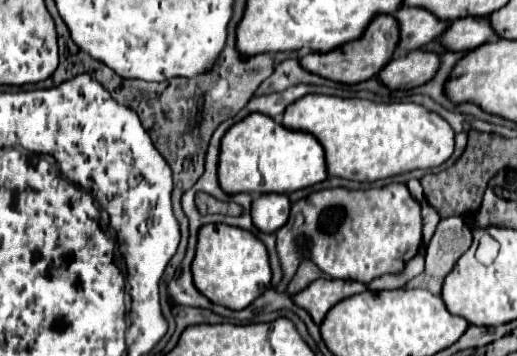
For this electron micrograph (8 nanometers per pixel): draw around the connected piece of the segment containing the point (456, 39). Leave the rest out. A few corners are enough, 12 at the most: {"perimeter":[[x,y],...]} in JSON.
{"perimeter":[[489,18],[453,20],[437,40],[445,50],[467,52],[495,40]]}

